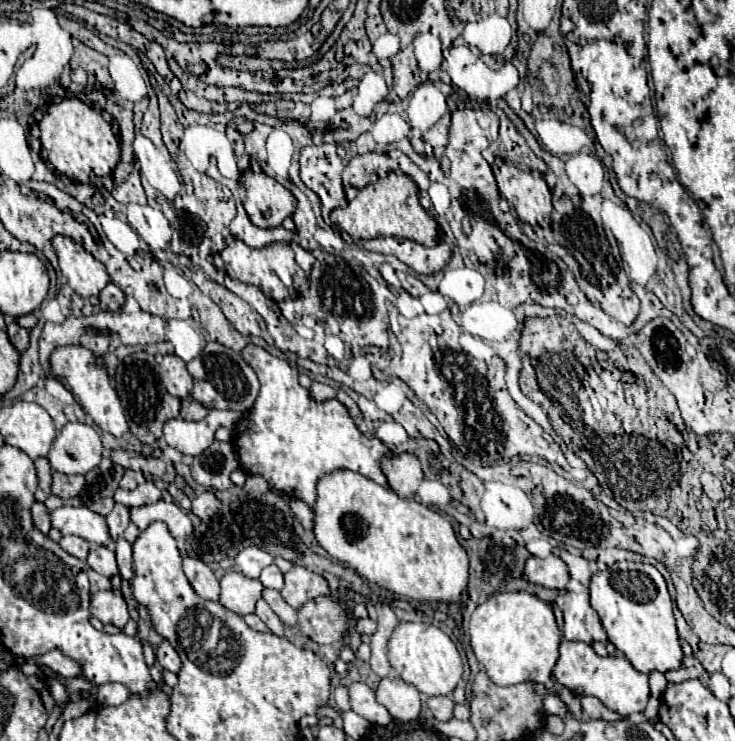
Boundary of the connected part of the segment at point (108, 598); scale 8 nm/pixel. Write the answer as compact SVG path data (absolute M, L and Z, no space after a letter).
M114 591L96 593L90 601L90 613L104 625L116 625L118 629L122 629L130 619L124 597Z

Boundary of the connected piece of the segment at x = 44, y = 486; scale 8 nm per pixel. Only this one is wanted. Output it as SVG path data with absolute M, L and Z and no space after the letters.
M40 457L34 461L36 471L38 471L38 491L36 491L36 501L44 501L50 495L50 485L52 485L52 467L46 457Z

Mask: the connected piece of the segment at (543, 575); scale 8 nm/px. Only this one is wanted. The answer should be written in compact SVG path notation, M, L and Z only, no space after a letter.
M548 555L544 559L540 557L526 559L524 575L530 583L546 587L546 589L566 589L570 581L566 563L556 555Z

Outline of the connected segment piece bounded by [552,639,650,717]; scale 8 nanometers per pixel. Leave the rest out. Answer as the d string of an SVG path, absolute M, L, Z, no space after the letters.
M562 641L560 643L560 659L552 669L552 679L556 679L560 685L570 689L574 695L598 697L608 709L620 713L622 717L628 717L632 713L642 713L650 689L648 689L648 675L638 673L634 665L626 657L600 657L594 653L594 649L580 641Z

